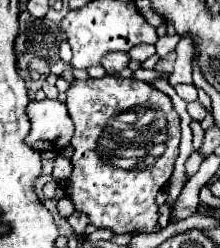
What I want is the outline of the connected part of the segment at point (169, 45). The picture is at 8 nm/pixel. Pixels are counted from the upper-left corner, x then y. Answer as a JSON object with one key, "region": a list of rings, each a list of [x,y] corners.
{"region":[[[174,34],[172,36],[162,36],[162,38],[158,38],[158,42],[154,44],[156,46],[156,54],[160,56],[160,58],[164,58],[166,54],[170,54],[170,52],[175,50],[176,45],[180,40],[180,36],[178,34]]]}

